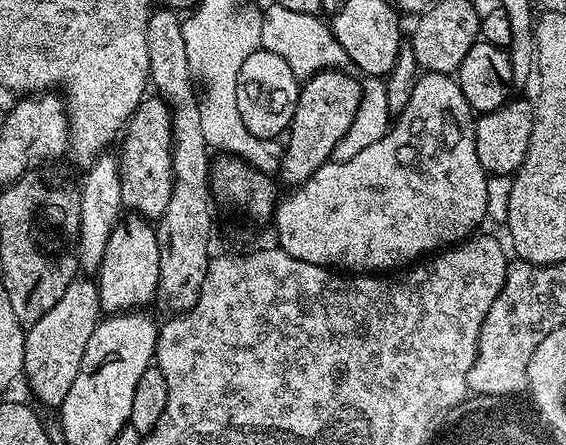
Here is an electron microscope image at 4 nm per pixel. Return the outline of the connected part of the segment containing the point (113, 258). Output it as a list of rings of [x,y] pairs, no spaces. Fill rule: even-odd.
[[[126,215],[114,226],[112,235],[104,247],[104,259],[96,274],[96,284],[101,312],[117,315],[127,311],[138,311],[159,296],[160,243],[155,226],[145,217]]]

